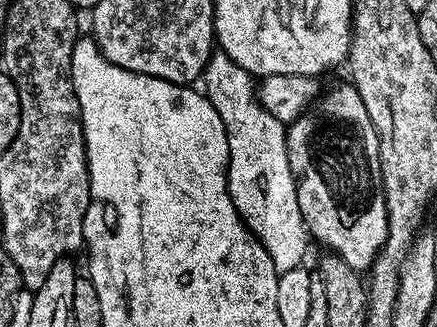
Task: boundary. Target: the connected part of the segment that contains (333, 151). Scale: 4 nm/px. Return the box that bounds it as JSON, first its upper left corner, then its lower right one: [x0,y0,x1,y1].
[285,83,388,274]

